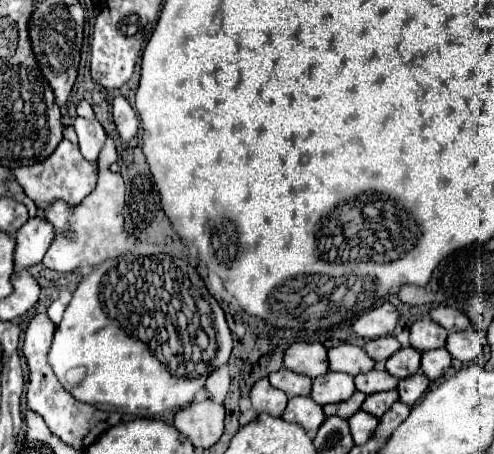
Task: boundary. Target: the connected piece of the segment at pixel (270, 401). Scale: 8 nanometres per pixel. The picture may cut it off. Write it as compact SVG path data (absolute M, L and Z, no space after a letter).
M261 379L261 381L257 381L253 385L253 389L251 389L251 409L247 409L239 417L239 423L247 425L261 413L269 413L273 417L281 417L283 409L287 407L287 399L289 397L285 393L277 391L267 379Z

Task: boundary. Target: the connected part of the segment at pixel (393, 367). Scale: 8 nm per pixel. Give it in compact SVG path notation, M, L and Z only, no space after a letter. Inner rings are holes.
M403 347L387 359L385 369L397 379L403 379L419 371L419 359L421 359L421 353L417 353L413 347Z

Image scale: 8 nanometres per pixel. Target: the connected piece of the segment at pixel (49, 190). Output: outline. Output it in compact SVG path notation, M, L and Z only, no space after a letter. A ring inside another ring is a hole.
M63 139L53 151L53 155L49 155L41 163L13 169L13 175L17 177L25 193L35 201L37 209L43 211L45 207L49 207L49 203L53 203L53 199L61 199L69 203L69 207L75 207L77 203L81 203L81 199L85 199L93 191L97 183L97 161L89 163L87 159L81 157L79 145L71 143L69 139Z

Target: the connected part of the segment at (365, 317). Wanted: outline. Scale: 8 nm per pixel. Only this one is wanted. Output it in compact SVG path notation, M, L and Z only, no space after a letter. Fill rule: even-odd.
M383 303L375 309L369 309L353 319L351 329L363 339L375 339L389 335L397 325L397 311L391 303Z

